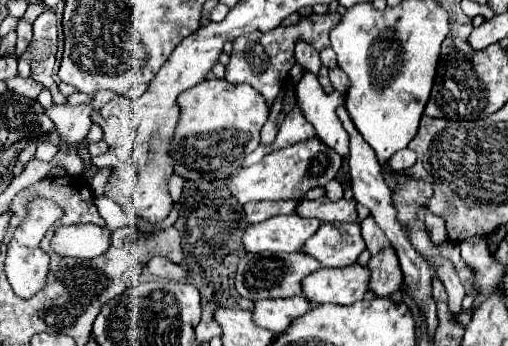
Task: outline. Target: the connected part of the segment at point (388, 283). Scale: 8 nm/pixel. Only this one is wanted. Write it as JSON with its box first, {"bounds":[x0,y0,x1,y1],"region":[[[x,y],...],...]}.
{"bounds":[368,246,404,296],"region":[[[386,246],[376,256],[372,256],[368,262],[368,270],[370,270],[370,288],[378,296],[388,296],[396,292],[404,278],[398,264],[398,256],[392,246]]]}

